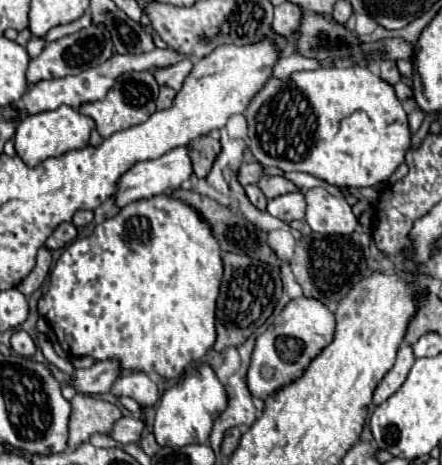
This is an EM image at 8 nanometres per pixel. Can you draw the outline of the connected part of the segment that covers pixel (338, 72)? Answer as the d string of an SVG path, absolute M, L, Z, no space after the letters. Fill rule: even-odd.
M366 66L318 68L294 72L288 80L268 80L252 98L248 110L248 152L262 166L276 166L282 172L306 172L338 188L368 188L386 182L404 162L410 148L408 116L392 86Z

